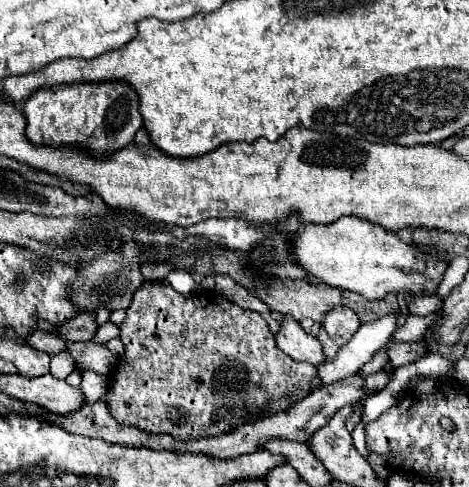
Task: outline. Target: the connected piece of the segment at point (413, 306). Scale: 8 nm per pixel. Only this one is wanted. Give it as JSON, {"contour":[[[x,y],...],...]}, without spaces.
{"contour":[[[437,294],[431,296],[423,296],[423,297],[412,297],[409,304],[408,310],[412,315],[417,316],[427,316],[430,313],[438,310],[442,303],[443,299],[441,299]]]}

